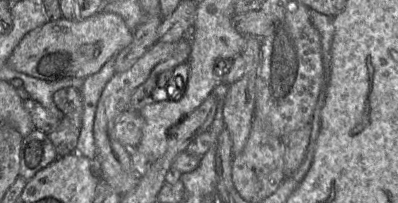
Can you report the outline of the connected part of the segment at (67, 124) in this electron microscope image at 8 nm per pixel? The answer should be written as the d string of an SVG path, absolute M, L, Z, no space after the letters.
M68 87L56 91L53 101L63 113L63 118L57 128L47 135L58 157L65 157L76 150L83 122L83 97L81 90Z

